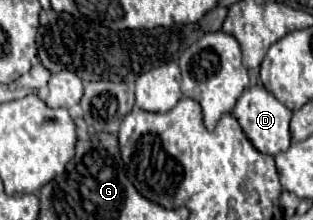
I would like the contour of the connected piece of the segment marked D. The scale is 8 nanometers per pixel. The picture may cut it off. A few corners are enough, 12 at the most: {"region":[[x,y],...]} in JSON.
{"region":[[263,85],[247,87],[235,119],[267,155],[291,145],[291,111]]}

